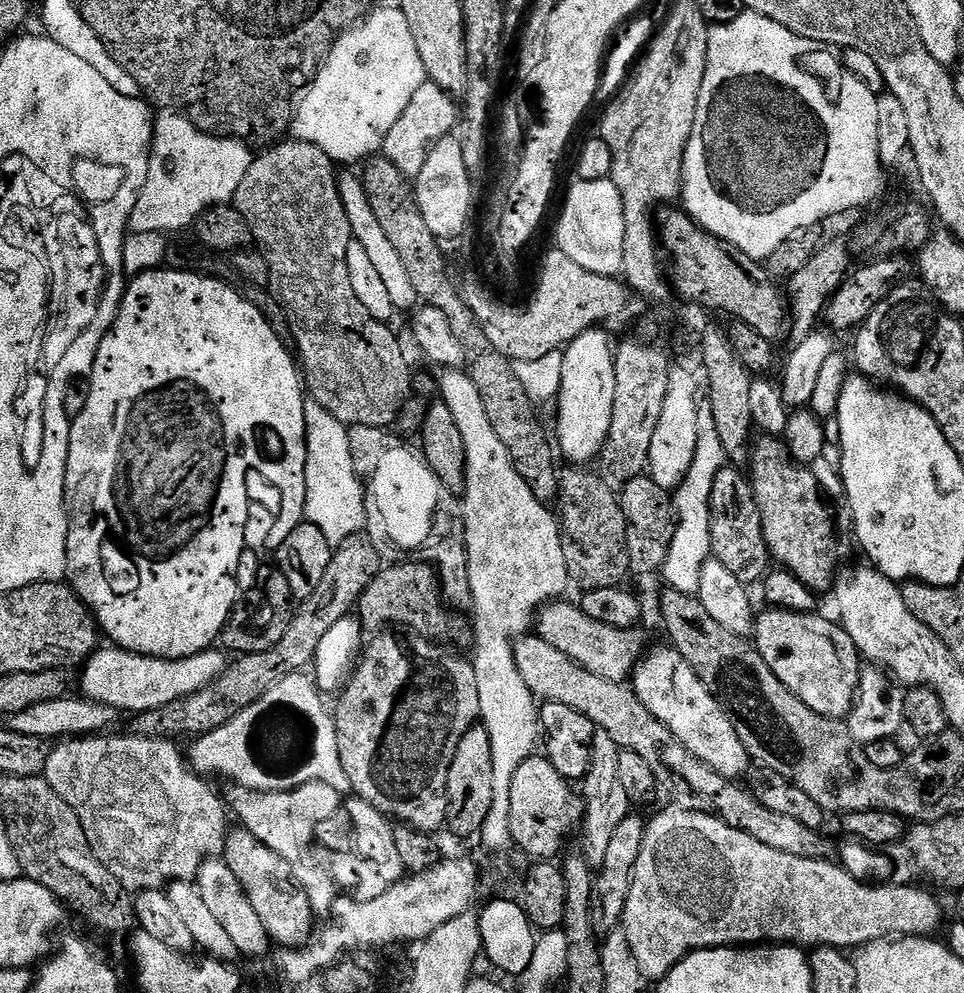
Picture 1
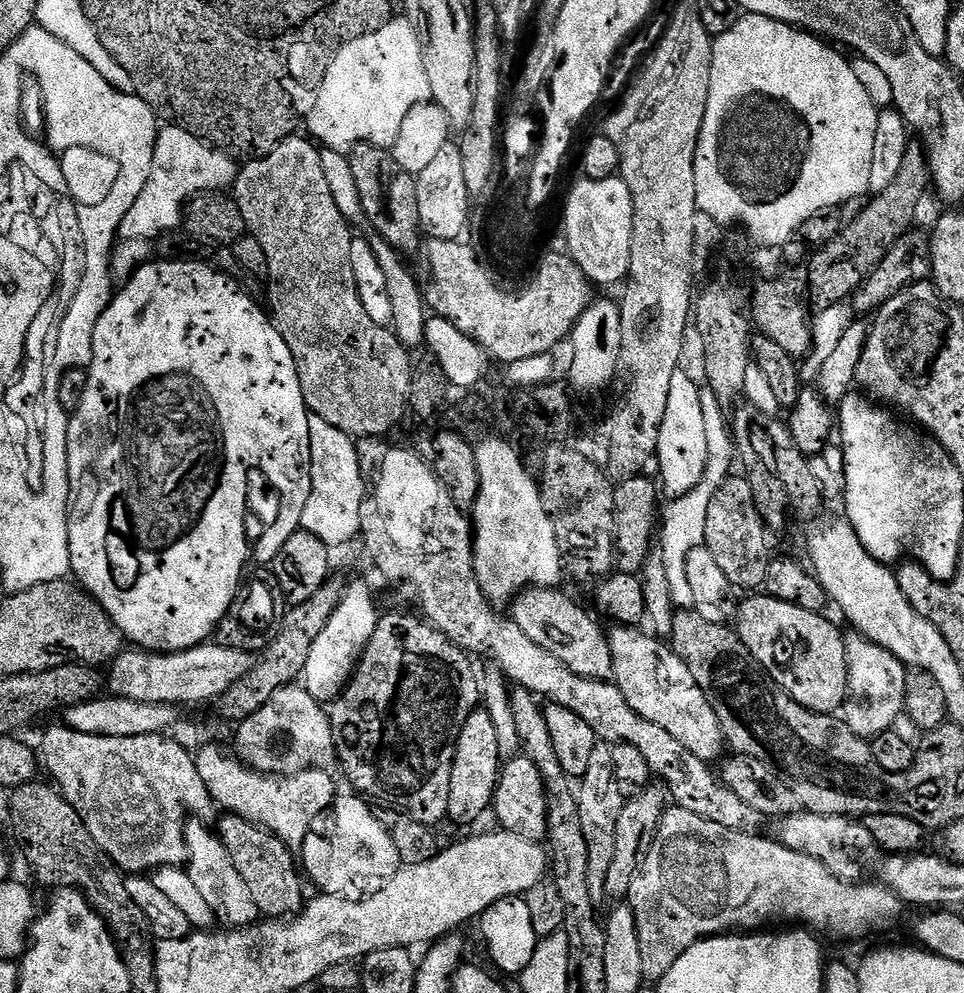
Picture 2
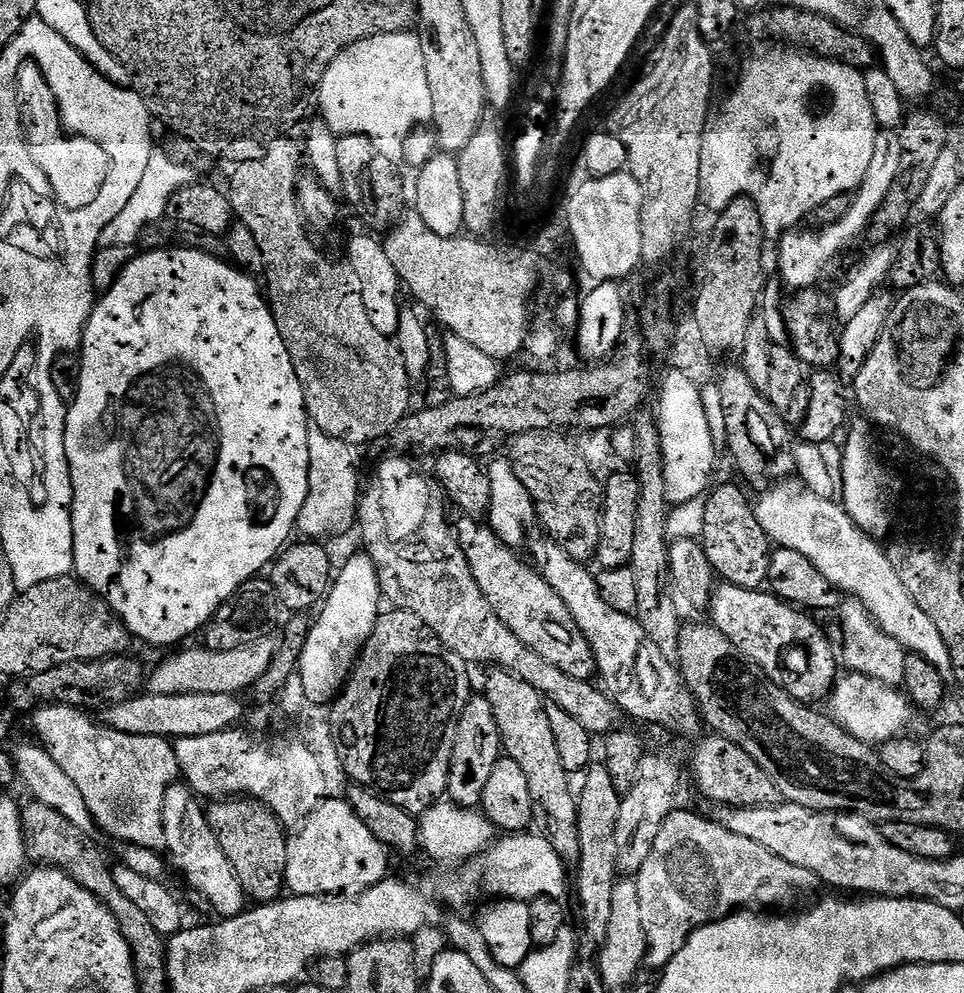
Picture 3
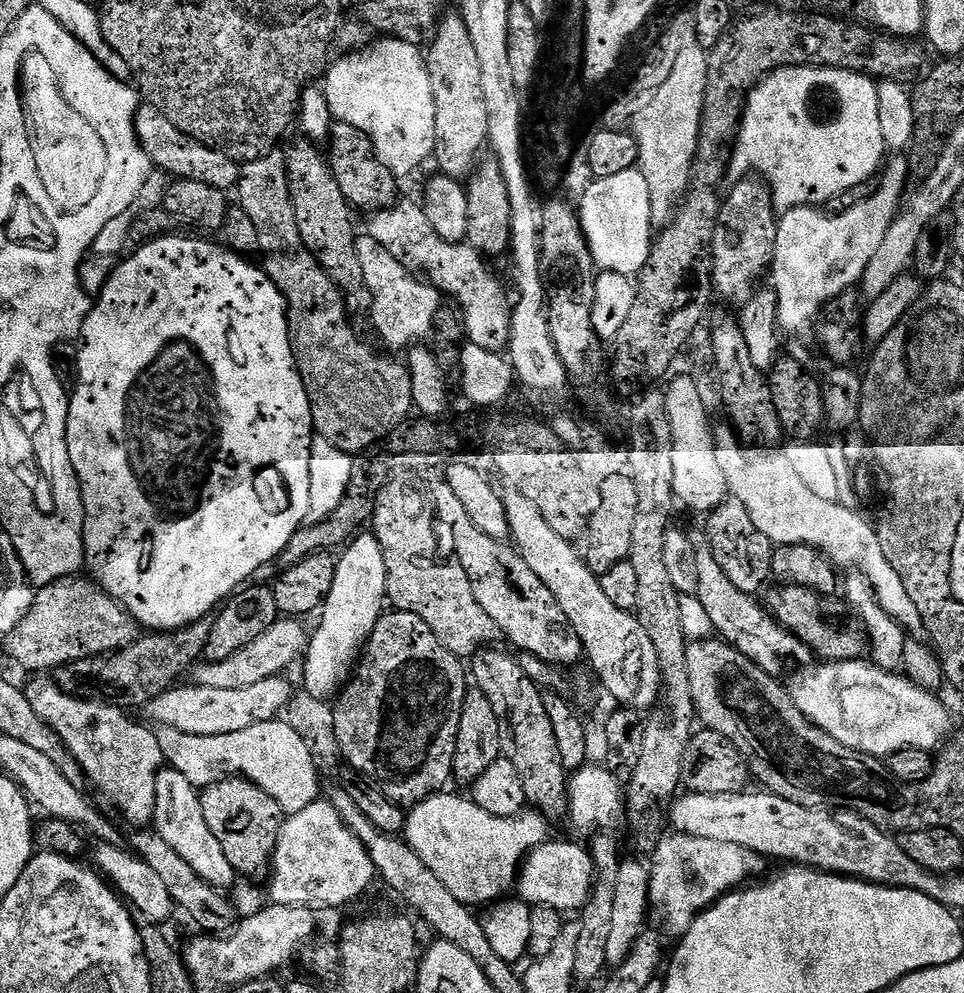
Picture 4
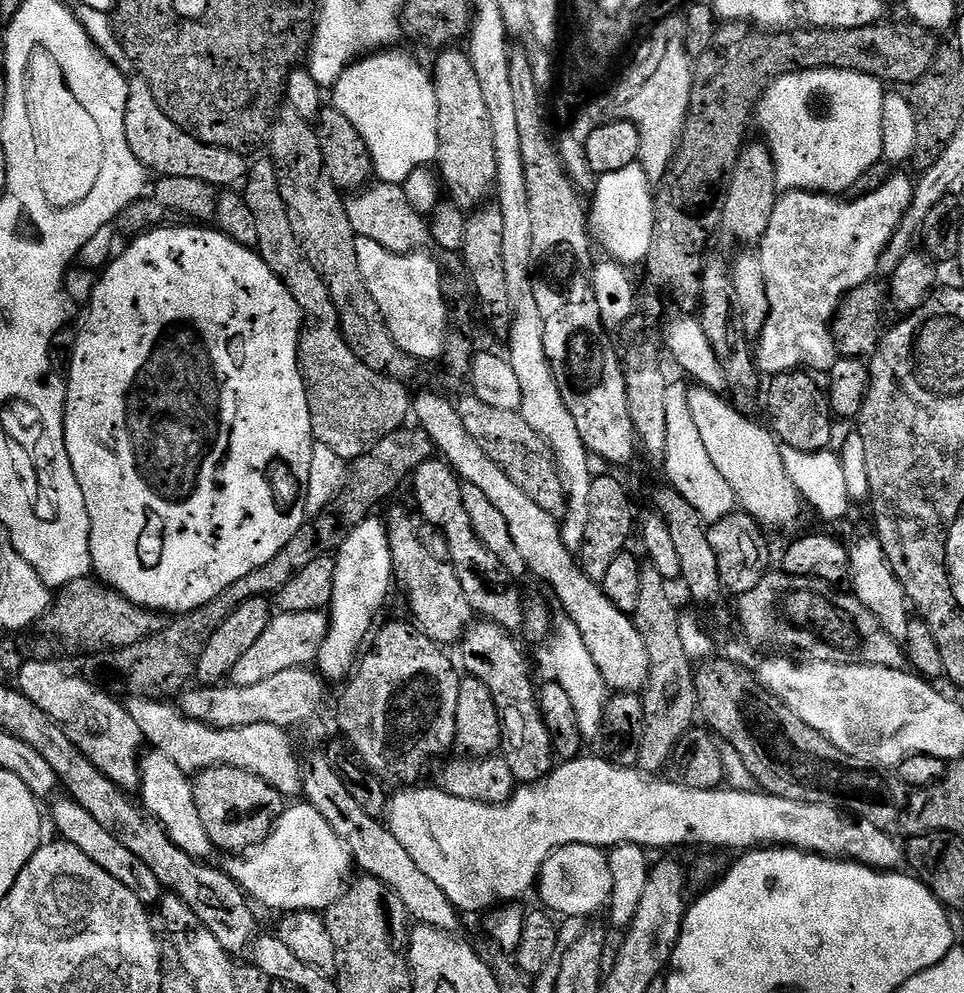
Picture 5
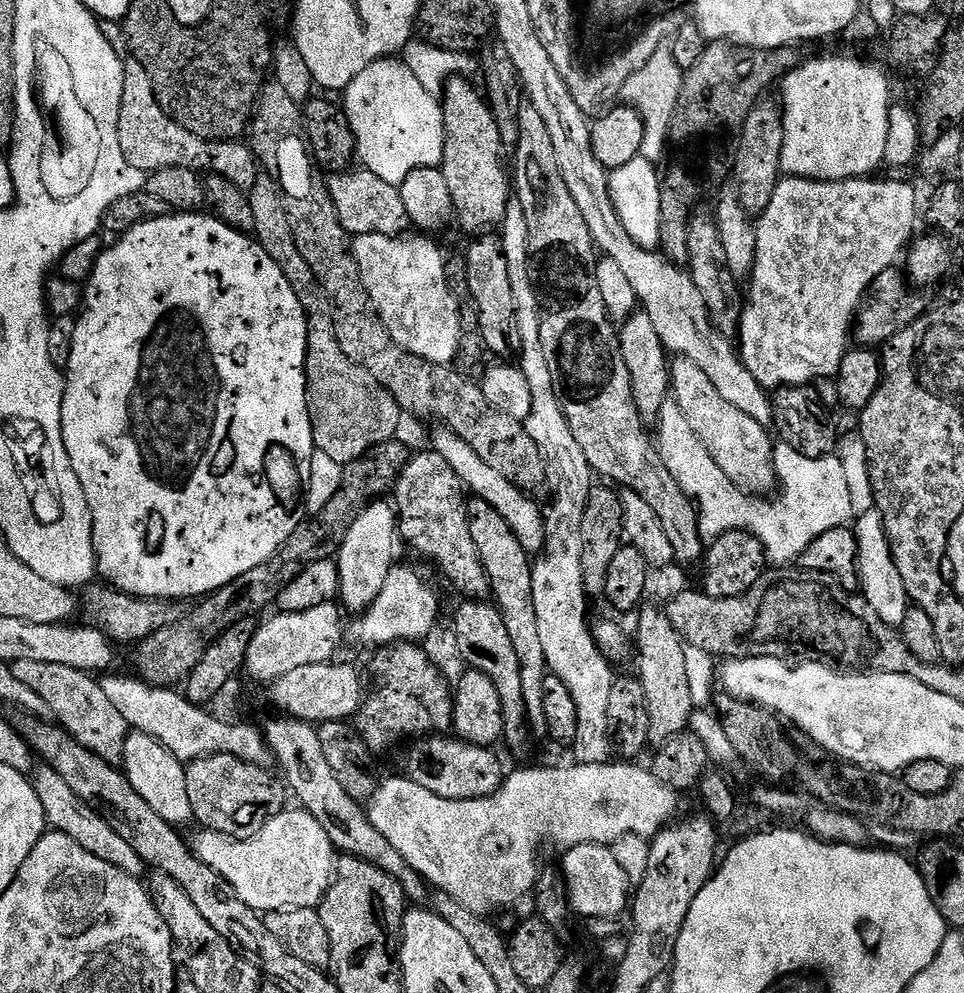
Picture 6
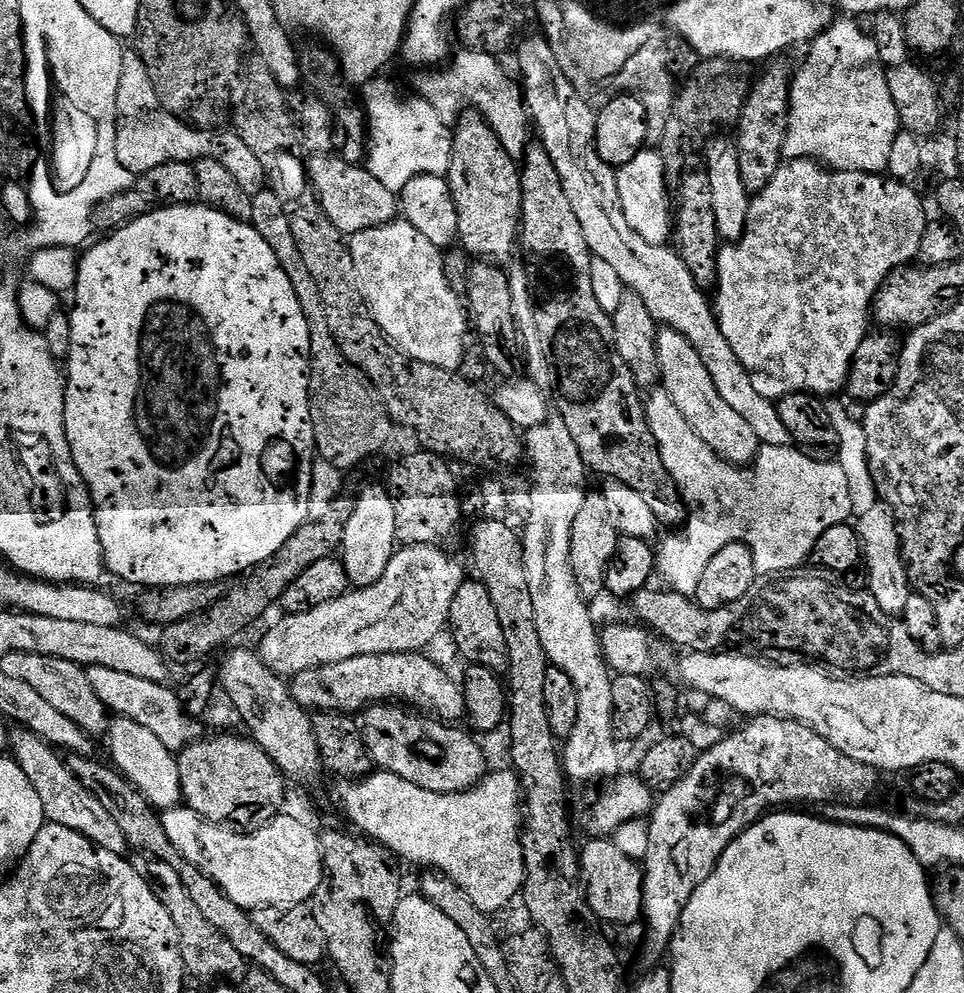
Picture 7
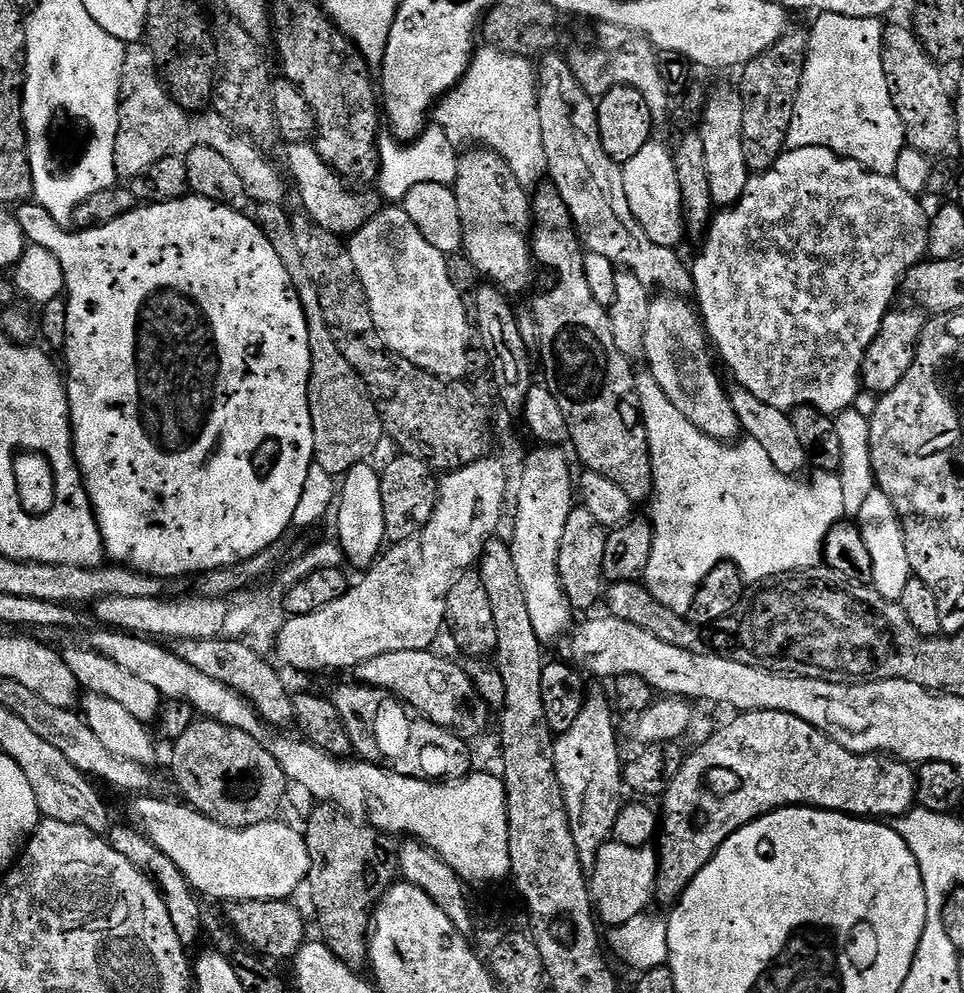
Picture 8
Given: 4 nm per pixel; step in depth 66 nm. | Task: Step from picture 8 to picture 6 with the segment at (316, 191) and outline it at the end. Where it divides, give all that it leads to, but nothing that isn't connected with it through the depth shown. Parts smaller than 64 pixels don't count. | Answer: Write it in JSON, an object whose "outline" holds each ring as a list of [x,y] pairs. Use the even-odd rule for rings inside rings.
{"outline":[[[341,170],[327,181],[328,192],[332,195],[334,210],[338,210],[340,224],[348,232],[349,236],[355,238],[366,234],[384,234],[386,236],[403,236],[409,231],[410,221],[406,214],[406,206],[402,206],[402,198],[397,185],[390,182],[382,182],[378,174],[367,170]]]}

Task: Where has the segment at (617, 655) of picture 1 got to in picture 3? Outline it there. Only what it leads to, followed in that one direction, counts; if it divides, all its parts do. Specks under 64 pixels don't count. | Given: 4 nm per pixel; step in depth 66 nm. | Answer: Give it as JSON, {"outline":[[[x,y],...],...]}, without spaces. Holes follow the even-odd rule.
{"outline":[[[460,518],[460,521],[455,521],[454,528],[460,537],[460,545],[466,554],[466,562],[474,574],[474,582],[478,582],[478,586],[482,590],[486,602],[490,602],[494,614],[498,614],[498,618],[502,618],[502,622],[506,622],[506,626],[510,626],[510,630],[514,630],[514,634],[518,634],[518,638],[522,638],[522,642],[526,642],[526,646],[530,646],[530,650],[534,650],[534,654],[542,654],[542,658],[546,658],[546,662],[558,666],[558,670],[570,674],[570,678],[592,680],[598,672],[596,655],[592,652],[586,634],[578,626],[578,622],[566,606],[566,602],[562,602],[562,598],[558,598],[556,591],[544,581],[543,575],[535,567],[532,569],[519,556],[520,552],[515,547],[505,545],[490,527],[479,528],[476,524],[479,523],[475,519]]]}

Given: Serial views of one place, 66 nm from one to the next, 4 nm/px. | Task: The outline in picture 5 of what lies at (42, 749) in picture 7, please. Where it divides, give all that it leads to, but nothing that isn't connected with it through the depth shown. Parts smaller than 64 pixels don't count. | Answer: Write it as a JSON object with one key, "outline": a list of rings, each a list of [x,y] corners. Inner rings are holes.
{"outline":[[[63,799],[52,808],[52,824],[60,831],[57,833],[69,844],[78,846],[78,850],[82,850],[82,854],[86,854],[90,862],[98,862],[98,866],[102,866],[106,874],[118,878],[118,882],[122,882],[122,886],[126,886],[126,890],[134,893],[145,906],[159,905],[162,889],[158,878],[154,878],[150,871],[150,866],[146,866],[146,862],[142,862],[142,858],[137,858],[131,850],[126,850],[126,846],[122,846],[122,842],[118,842],[114,834],[109,834],[92,815],[86,814],[86,810],[82,810],[76,800]]]}

